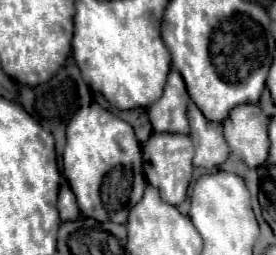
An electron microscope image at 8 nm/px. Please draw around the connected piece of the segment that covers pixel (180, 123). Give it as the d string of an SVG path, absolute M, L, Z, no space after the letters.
M172 69L168 75L168 83L164 87L164 95L148 107L148 117L154 131L168 133L188 133L188 93L182 75Z

